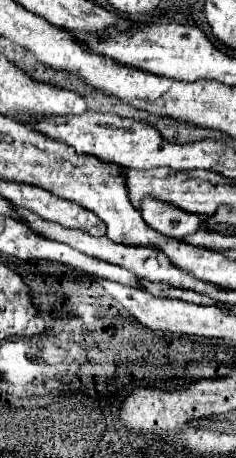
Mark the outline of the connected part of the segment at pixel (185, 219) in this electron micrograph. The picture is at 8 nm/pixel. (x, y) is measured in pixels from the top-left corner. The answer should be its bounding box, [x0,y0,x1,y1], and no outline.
[141,198,203,238]

